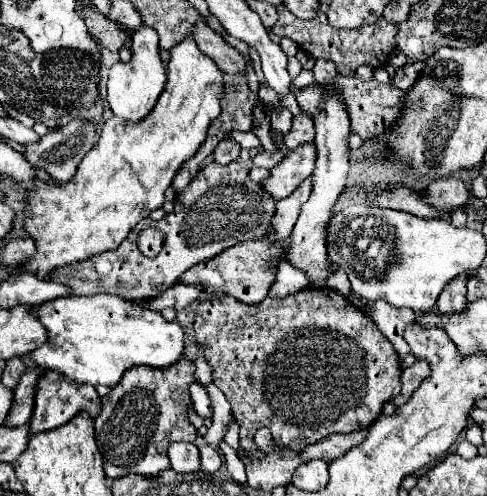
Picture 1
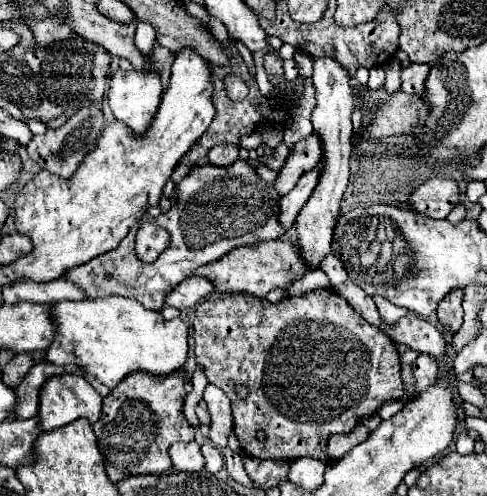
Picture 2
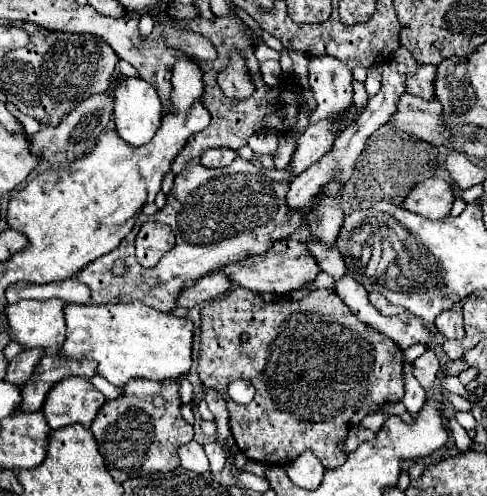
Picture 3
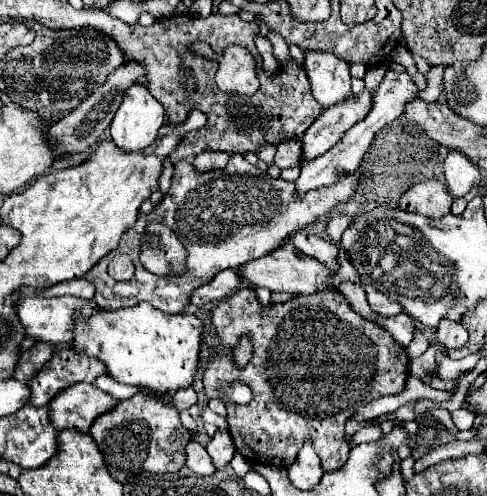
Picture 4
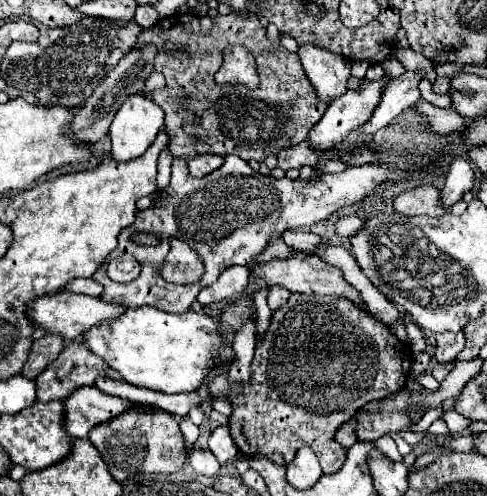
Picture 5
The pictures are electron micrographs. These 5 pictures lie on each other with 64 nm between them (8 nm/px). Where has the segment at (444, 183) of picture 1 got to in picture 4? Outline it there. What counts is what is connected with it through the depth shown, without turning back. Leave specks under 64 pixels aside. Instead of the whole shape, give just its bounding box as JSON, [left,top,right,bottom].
[398,180,452,220]

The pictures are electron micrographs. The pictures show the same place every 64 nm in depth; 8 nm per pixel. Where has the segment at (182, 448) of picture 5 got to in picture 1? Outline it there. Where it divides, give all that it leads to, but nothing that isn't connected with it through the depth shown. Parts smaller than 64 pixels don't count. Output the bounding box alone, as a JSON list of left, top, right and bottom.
[94,356,196,480]

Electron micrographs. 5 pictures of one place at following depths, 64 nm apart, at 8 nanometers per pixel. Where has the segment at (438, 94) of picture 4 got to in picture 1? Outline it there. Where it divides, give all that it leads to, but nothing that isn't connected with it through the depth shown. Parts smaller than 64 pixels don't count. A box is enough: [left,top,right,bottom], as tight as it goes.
[392,62,422,90]

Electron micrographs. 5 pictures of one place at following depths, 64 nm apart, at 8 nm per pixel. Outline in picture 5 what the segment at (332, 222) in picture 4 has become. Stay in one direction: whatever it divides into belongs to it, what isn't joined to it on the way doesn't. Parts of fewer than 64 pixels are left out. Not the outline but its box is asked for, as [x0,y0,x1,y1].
[336,216,364,236]

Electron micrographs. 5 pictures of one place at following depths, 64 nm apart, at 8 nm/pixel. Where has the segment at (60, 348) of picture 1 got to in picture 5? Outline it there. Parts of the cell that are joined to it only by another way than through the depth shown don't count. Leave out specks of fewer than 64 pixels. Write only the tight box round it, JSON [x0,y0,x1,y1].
[82,306,234,394]

